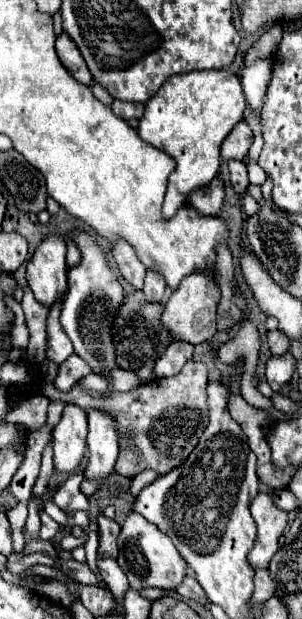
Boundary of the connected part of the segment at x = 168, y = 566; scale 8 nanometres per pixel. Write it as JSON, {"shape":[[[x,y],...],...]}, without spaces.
{"shape":[[[130,512],[126,522],[122,524],[122,532],[118,536],[118,564],[126,572],[130,586],[136,590],[142,588],[162,588],[162,590],[176,590],[188,572],[186,562],[182,560],[180,552],[172,544],[172,540],[158,530],[158,526],[150,524],[144,516]]]}

